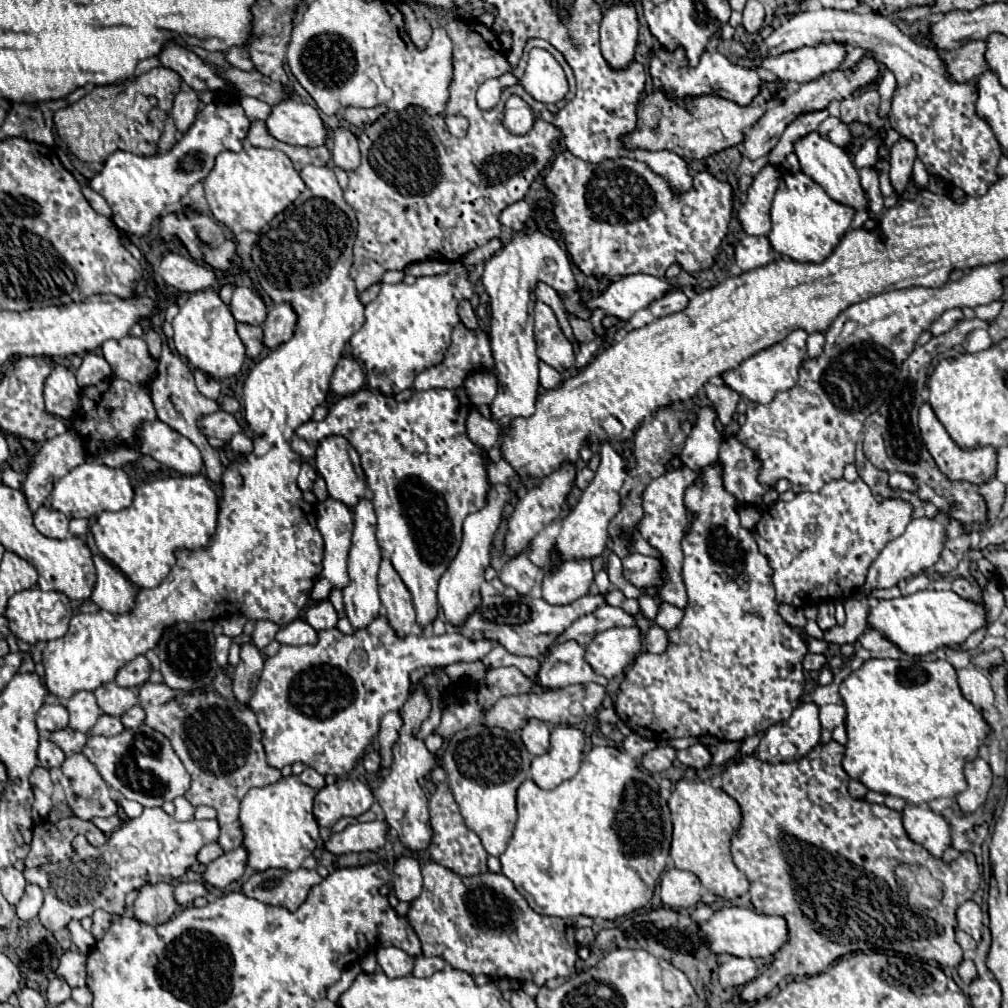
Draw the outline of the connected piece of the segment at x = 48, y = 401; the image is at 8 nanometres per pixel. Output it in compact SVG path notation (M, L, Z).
M55 366L45 380L45 408L51 414L73 418L79 410L79 384L73 370L65 366Z

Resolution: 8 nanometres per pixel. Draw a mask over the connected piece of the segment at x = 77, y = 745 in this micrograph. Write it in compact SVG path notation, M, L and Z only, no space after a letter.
M63 728L63 730L55 730L51 732L51 740L69 756L71 752L81 752L83 746L87 744L89 734L85 732L77 732L71 728Z

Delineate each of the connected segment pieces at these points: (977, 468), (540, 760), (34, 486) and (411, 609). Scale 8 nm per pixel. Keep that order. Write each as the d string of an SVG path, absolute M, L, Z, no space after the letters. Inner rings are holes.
M925 402L919 408L919 428L921 428L921 438L929 450L929 454L933 456L933 460L937 462L939 470L943 474L947 474L951 480L965 480L971 484L983 484L987 482L993 474L995 474L995 466L997 466L997 454L995 448L991 446L983 446L983 448L973 448L973 450L963 450L959 448L951 436L947 434L947 430L943 428L943 424L937 420L933 408Z
M555 726L551 732L551 748L531 762L531 780L543 790L553 790L563 780L573 778L579 770L583 746L585 740L579 728Z
M67 430L65 434L47 440L33 454L31 468L23 484L23 494L27 496L29 508L35 512L41 504L45 504L47 498L51 496L51 486L55 486L55 482L63 478L67 470L73 470L83 462L85 462L83 442L73 432Z
M389 558L381 560L379 568L379 596L387 608L387 618L399 636L407 636L415 628L415 606L411 592L391 566Z

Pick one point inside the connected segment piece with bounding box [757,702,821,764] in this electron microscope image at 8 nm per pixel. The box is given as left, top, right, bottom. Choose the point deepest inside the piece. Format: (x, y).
(803, 729)

